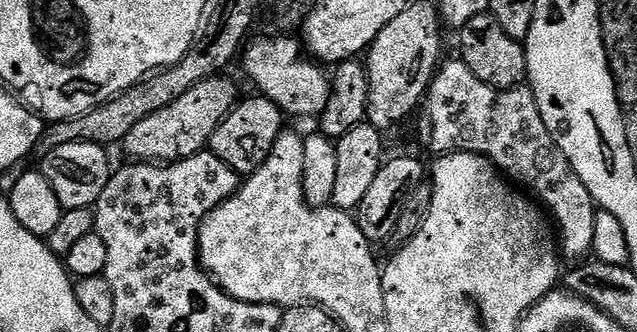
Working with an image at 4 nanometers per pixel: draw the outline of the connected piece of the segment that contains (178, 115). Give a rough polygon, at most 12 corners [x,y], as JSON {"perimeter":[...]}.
{"perimeter":[[217,75],[154,111],[122,142],[137,162],[205,152],[238,103]]}

